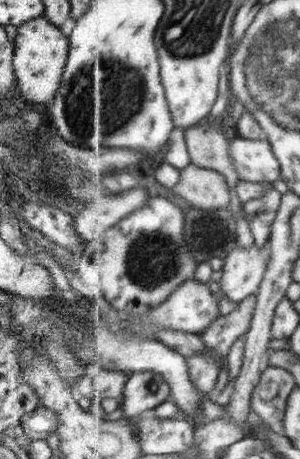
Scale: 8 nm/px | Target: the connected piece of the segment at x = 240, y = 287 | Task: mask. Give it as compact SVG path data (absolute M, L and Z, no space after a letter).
M254 243L253 247L244 249L238 247L233 250L224 260L223 277L220 282L221 290L226 294L230 301L241 303L252 295L257 295L264 282L267 268L271 259L271 244L267 244L264 248L261 248L259 244Z

